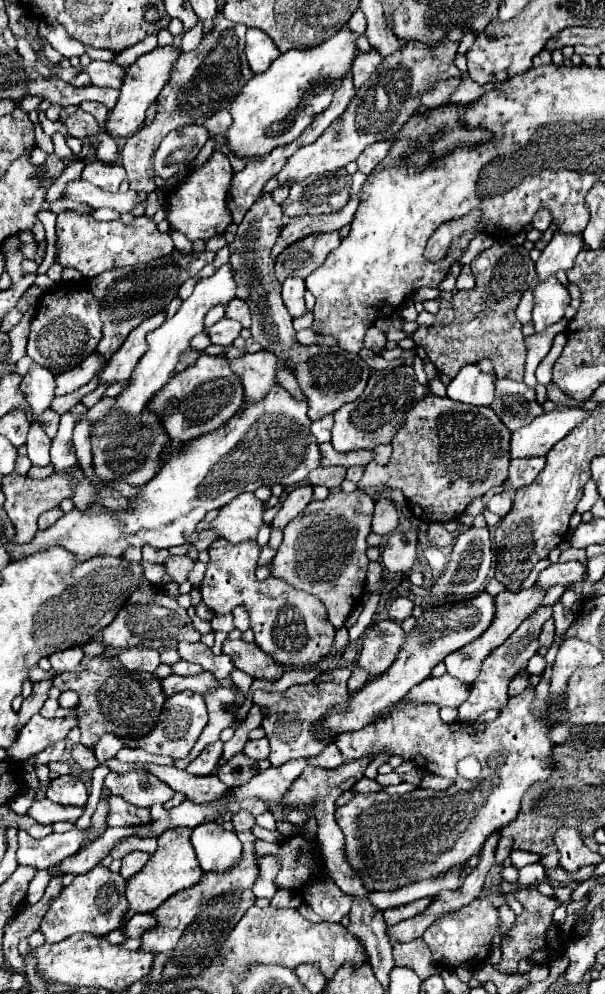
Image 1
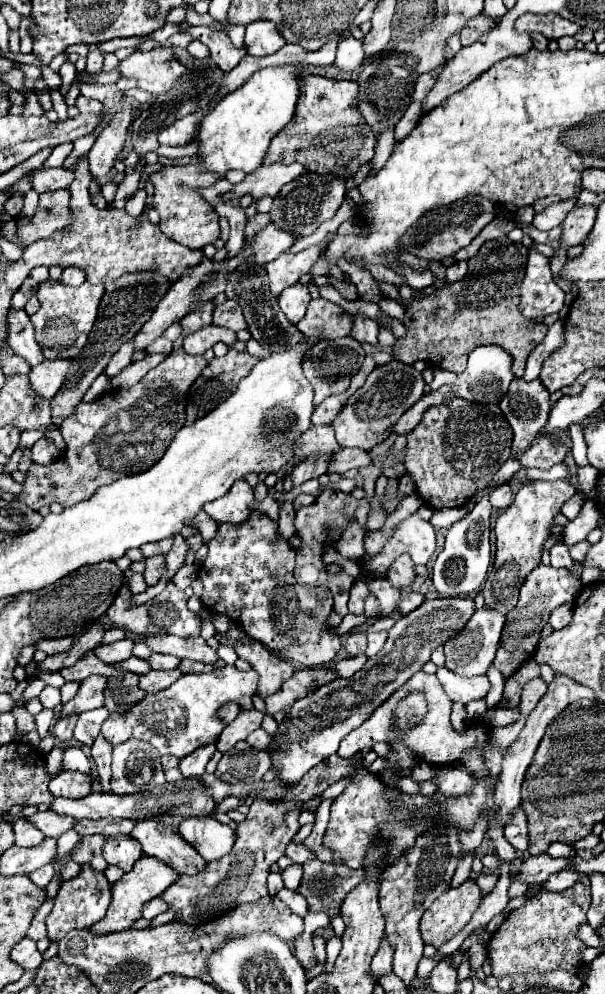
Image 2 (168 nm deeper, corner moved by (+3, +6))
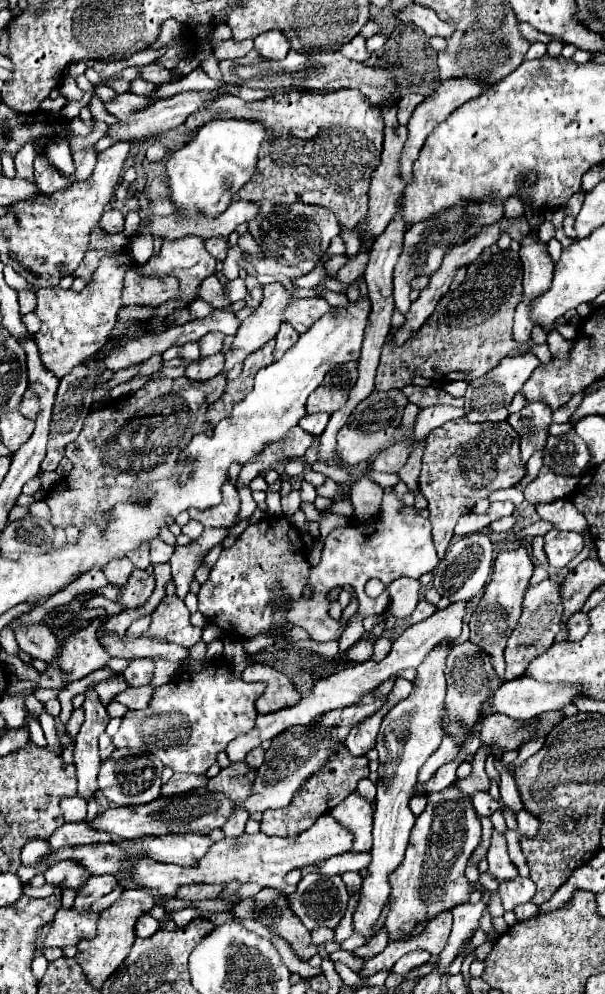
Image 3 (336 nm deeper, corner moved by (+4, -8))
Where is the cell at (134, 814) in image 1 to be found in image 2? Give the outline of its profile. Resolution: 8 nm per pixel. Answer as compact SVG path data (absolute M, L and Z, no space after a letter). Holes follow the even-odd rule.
M137 819L129 835L143 845L145 855L167 861L171 867L179 869L179 873L191 875L205 865L203 857L199 857L199 853L171 825L163 821Z

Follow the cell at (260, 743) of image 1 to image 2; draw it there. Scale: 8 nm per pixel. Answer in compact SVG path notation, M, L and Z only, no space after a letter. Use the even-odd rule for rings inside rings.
M257 729L253 731L247 739L245 739L253 749L267 749L269 741L271 741L271 735L265 731L265 729Z

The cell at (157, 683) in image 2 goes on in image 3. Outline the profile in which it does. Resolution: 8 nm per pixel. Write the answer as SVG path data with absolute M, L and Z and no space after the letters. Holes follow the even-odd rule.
M128 687L124 693L116 695L116 701L126 705L128 709L142 709L146 707L146 703L150 703L150 695L152 695L152 687Z

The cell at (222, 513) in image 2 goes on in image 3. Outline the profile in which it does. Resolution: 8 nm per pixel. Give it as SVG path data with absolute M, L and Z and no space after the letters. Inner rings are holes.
M228 477L226 483L222 485L222 503L218 507L210 507L206 511L190 509L188 513L190 519L200 521L204 527L230 527L238 517L238 509L240 509L240 497L234 483Z

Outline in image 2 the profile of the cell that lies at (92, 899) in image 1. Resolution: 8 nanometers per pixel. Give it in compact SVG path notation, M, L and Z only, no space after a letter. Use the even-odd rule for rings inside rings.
M83 865L81 873L69 881L61 883L61 889L55 897L53 911L47 915L47 935L51 941L59 941L69 929L89 929L95 921L103 919L111 903L111 883L103 871L95 871L91 865Z

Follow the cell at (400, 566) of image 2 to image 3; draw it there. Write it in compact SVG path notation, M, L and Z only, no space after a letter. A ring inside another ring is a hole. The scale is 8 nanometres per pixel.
M408 577L396 579L394 583L388 585L388 591L390 591L388 611L394 617L410 617L418 605L418 599L420 599L418 579L408 579Z

